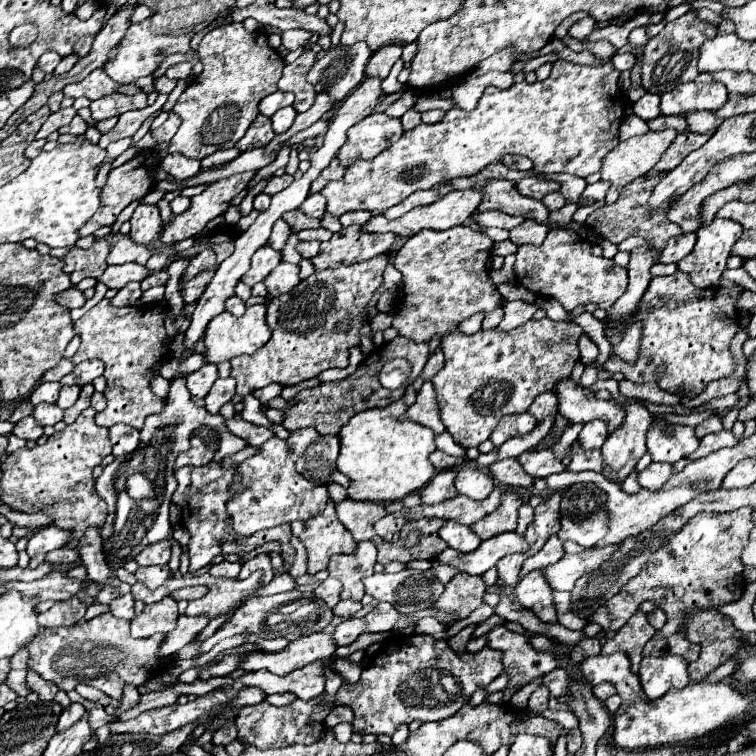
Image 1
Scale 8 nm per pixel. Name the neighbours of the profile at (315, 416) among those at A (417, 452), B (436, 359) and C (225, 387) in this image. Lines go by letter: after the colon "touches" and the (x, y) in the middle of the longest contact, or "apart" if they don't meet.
A: touches (365, 410)
B: touches (421, 370)
C: apart

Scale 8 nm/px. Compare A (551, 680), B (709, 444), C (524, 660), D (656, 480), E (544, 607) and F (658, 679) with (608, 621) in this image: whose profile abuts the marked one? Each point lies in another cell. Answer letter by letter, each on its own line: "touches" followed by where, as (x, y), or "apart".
A: apart
B: apart
C: apart
D: apart
E: apart
F: touches (668, 654)

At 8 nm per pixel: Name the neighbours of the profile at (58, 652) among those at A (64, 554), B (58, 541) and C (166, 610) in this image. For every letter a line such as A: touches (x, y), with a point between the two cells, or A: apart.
A: apart
B: apart
C: touches (142, 637)

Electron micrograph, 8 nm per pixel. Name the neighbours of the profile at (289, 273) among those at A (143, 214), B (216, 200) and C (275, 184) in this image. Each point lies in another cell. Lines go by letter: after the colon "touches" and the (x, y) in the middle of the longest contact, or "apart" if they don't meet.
A: apart
B: apart
C: apart

